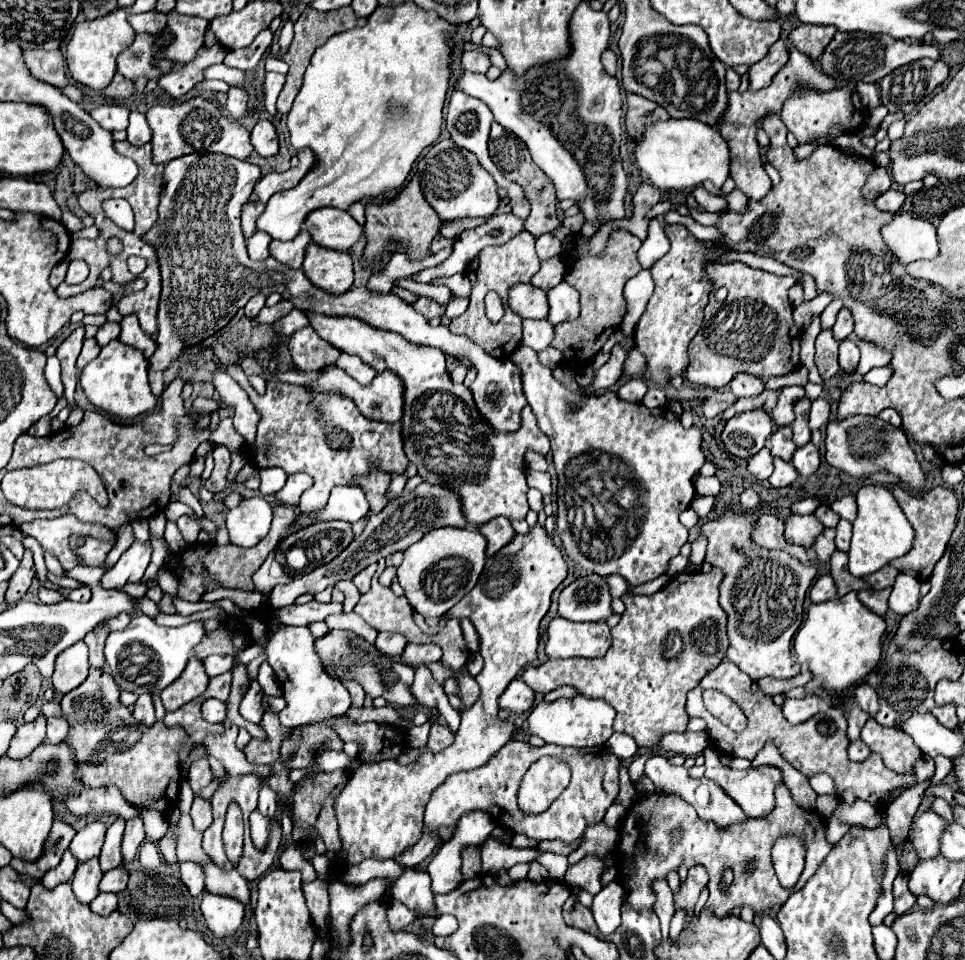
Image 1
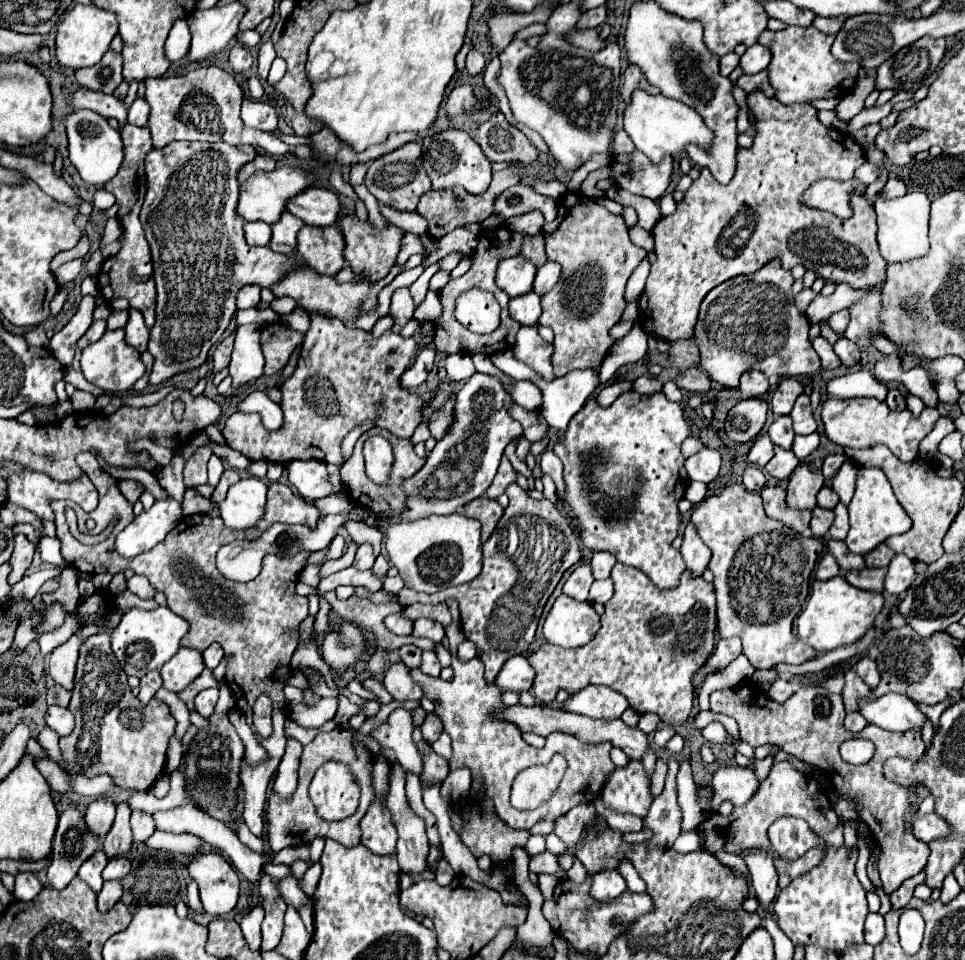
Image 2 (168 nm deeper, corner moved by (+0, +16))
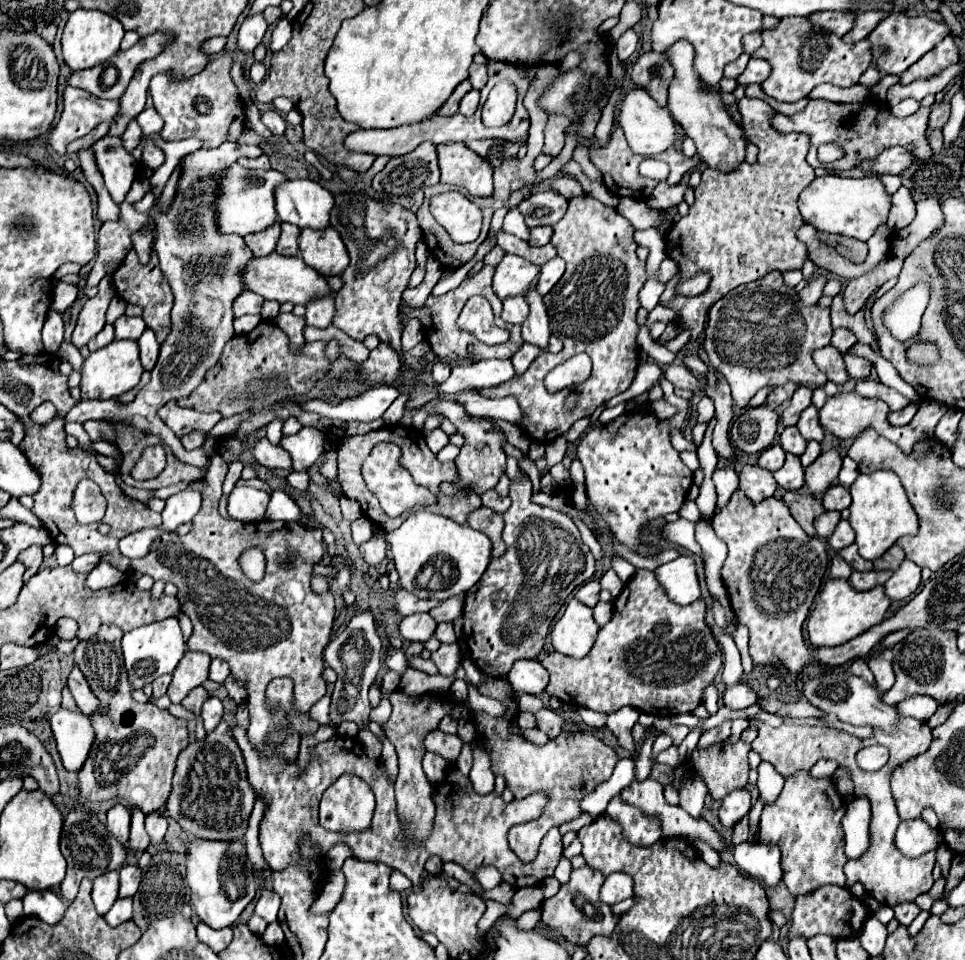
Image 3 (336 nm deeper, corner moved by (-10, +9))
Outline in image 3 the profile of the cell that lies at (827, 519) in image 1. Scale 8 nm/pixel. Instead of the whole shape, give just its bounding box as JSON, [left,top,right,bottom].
[822,485,850,511]

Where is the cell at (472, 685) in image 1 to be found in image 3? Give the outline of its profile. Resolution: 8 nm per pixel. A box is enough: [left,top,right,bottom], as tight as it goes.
[474,679,618,863]

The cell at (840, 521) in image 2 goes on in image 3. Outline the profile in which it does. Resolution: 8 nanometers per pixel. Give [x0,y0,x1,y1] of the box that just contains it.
[826,519,854,551]

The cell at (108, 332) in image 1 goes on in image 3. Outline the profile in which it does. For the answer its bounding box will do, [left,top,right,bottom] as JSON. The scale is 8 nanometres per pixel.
[114,315,146,341]

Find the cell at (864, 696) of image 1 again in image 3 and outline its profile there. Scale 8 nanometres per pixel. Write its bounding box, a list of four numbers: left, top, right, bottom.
[868,655,894,693]

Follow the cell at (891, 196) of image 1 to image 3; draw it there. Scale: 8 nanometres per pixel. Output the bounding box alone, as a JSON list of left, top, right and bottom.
[888,187,916,233]

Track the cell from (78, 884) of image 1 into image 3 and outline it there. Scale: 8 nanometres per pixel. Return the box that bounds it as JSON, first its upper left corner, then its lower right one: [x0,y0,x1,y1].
[92,871,118,915]

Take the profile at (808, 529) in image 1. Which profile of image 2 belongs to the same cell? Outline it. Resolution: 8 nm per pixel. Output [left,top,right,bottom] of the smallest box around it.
[786,460,824,510]

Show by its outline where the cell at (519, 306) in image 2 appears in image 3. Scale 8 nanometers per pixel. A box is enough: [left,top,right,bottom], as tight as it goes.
[502,295,528,323]

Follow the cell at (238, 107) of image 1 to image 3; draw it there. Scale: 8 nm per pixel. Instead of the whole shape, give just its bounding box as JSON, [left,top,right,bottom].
[238,13,268,53]

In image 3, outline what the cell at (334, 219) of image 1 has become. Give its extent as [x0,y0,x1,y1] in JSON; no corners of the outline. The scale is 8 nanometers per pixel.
[274,179,332,229]

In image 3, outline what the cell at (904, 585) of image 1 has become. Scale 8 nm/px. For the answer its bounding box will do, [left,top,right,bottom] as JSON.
[884,559,920,601]

